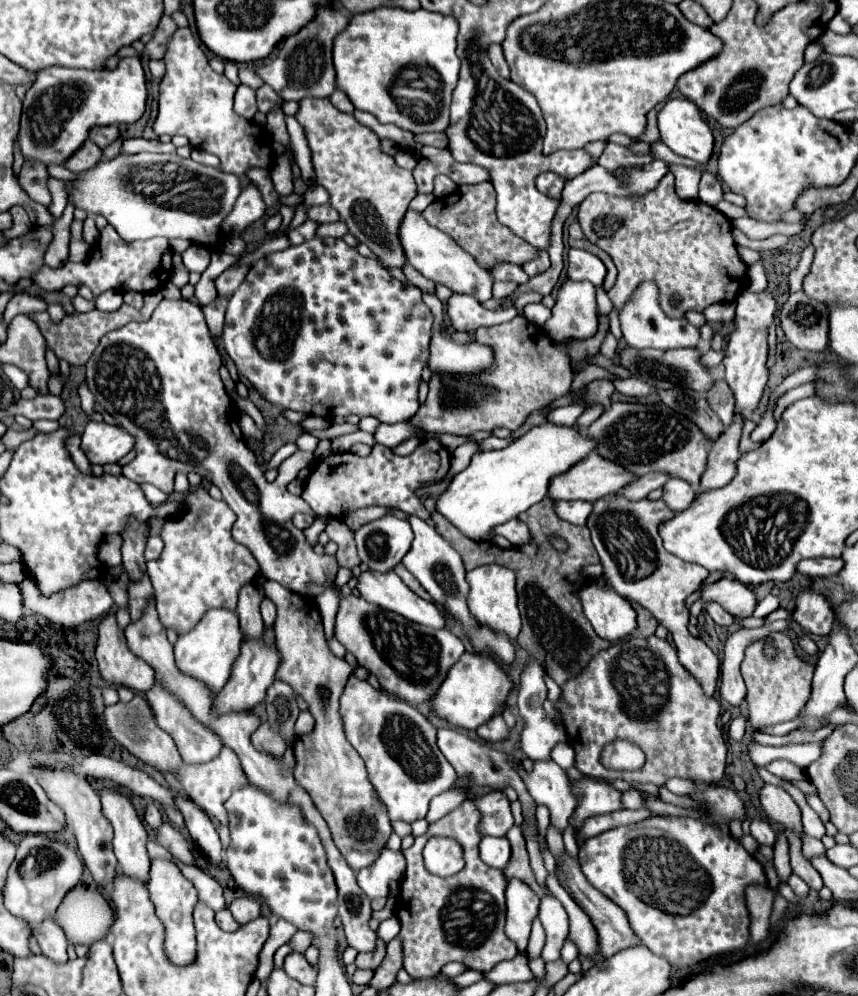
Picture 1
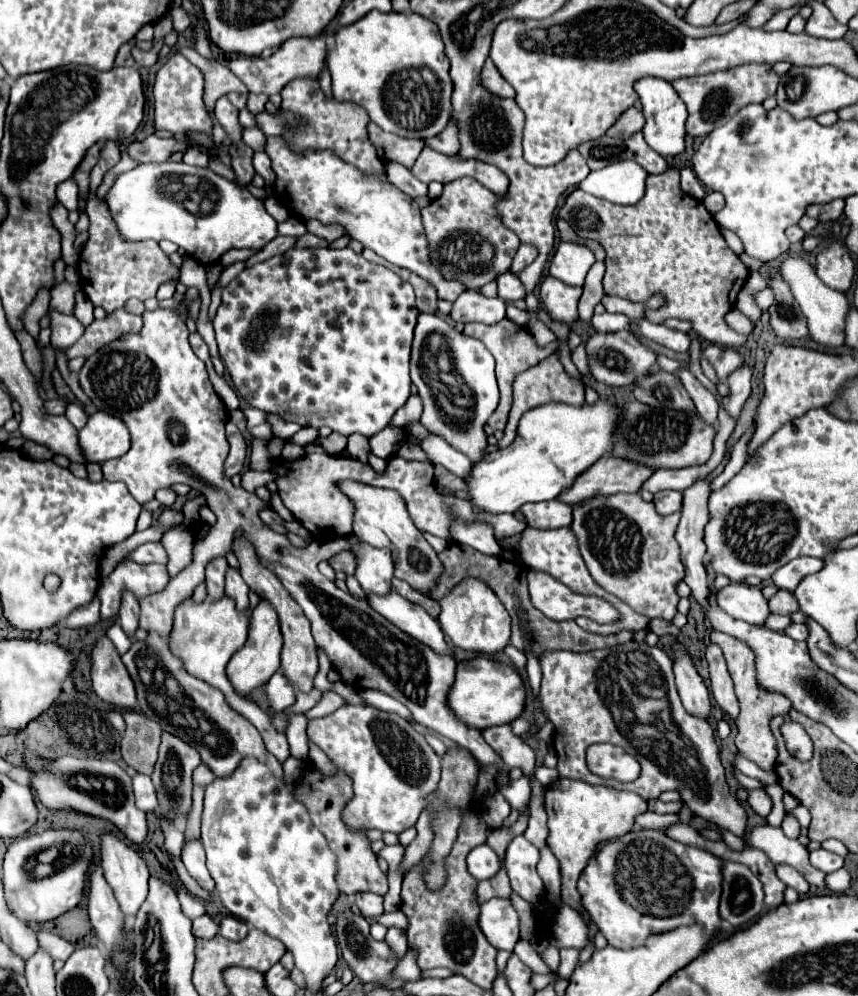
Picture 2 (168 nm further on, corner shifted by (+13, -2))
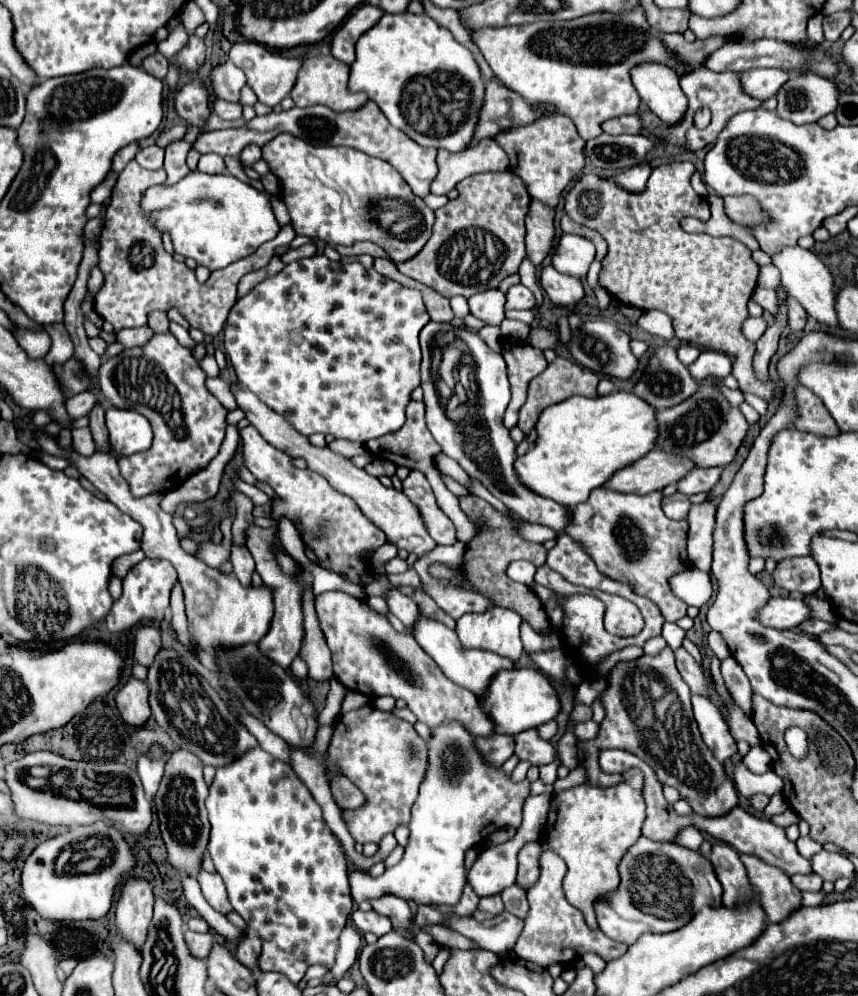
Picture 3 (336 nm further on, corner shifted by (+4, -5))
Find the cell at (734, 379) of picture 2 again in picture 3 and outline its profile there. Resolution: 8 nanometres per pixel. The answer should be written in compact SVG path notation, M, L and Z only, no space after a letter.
M780 287L778 291L778 297L780 297L780 315L776 317L774 325L768 327L764 331L764 335L756 341L756 355L754 355L754 375L758 381L768 381L768 363L770 363L770 357L776 353L778 349L778 339L780 339L780 333L782 333L782 325L786 321L786 305L784 305L784 297L786 297L786 291L784 287Z

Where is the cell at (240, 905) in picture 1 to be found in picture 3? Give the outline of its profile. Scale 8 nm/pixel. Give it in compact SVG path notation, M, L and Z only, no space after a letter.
M242 935L240 941L238 941L238 949L236 949L236 957L240 963L248 965L252 971L258 971L256 969L256 959L260 955L260 947L262 947L262 941L260 937L256 935Z

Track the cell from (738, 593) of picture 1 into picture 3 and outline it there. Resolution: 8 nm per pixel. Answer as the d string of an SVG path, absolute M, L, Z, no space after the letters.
M770 597L758 611L758 621L772 629L796 629L808 619L808 607L804 599Z

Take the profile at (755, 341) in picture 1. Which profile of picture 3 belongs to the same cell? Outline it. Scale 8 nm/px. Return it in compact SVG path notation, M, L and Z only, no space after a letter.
M702 351L700 357L688 369L698 381L708 379L708 377L724 379L726 375L730 375L732 359L720 351Z

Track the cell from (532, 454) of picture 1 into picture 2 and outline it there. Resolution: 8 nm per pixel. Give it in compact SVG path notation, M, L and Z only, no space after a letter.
M597 400L595 404L585 406L567 406L563 402L553 402L547 406L537 406L535 410L527 410L519 422L517 438L511 446L501 448L497 452L487 454L481 462L473 464L473 472L467 480L471 502L477 508L483 508L493 514L503 512L517 512L527 502L547 502L555 500L573 486L575 478L583 474L591 464L595 464L599 458L611 454L613 432L621 418L621 406L609 400Z

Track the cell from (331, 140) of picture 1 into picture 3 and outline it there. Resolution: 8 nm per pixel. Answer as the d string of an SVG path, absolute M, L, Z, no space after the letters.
M332 55L324 57L304 57L304 65L298 73L296 85L290 93L290 97L294 99L296 107L310 107L310 105L326 105L328 109L336 111L336 113L344 113L344 111L354 111L360 109L368 103L366 93L350 93L348 87L348 65L336 61Z

